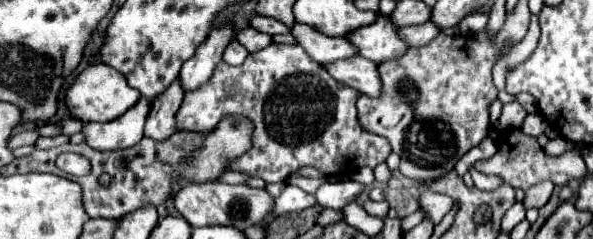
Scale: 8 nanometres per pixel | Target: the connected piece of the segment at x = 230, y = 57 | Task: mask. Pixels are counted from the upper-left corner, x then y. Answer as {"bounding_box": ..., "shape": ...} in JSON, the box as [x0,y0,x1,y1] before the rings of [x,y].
{"bounding_box":[223,39,249,65],"shape":[[[233,39],[233,41],[225,47],[225,51],[223,51],[223,61],[229,63],[229,65],[241,65],[247,55],[249,55],[247,49]]]}

